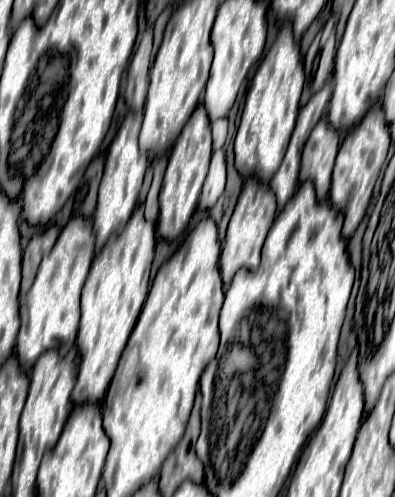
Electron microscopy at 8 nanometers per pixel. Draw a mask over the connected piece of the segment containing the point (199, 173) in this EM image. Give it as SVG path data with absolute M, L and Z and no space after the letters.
M200 103L196 107L196 111L192 113L190 121L186 123L186 127L184 127L182 135L178 137L178 141L170 153L170 159L168 159L168 169L166 169L162 191L160 191L160 219L158 219L158 233L164 239L174 241L186 231L186 227L198 207L200 187L204 185L204 179L208 175L210 155L212 155L210 119L208 119L206 107Z

